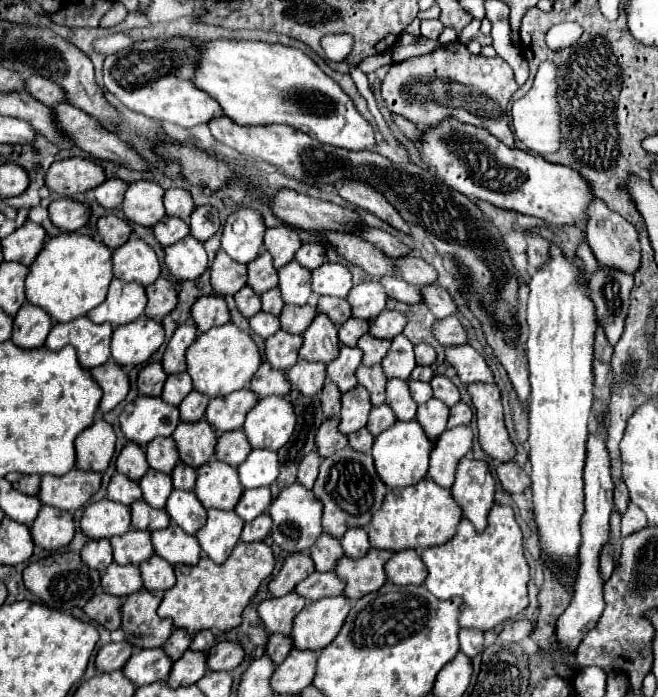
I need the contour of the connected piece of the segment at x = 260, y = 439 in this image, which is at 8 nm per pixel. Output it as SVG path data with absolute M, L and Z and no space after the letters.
M264 397L250 409L242 429L252 449L278 451L290 439L294 425L294 409L286 397Z

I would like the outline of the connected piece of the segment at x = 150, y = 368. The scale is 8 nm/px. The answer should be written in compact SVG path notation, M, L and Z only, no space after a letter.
M148 363L138 373L138 391L146 397L156 397L162 393L166 381L166 373L160 363Z

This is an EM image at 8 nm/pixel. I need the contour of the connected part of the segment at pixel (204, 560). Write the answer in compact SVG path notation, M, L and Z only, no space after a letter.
M256 541L256 543L236 543L232 555L222 563L222 565L216 565L210 557L202 555L200 561L190 567L190 565L176 565L174 567L174 573L176 573L176 585L168 591L164 591L162 595L162 603L158 607L158 617L162 619L172 619L174 621L174 627L176 629L184 629L188 631L190 635L202 631L202 629L218 629L218 631L230 631L234 629L236 625L240 625L240 615L242 615L242 609L248 605L250 597L256 593L256 589L260 587L262 579L268 577L274 569L274 555L272 555L272 549L262 543L262 541Z

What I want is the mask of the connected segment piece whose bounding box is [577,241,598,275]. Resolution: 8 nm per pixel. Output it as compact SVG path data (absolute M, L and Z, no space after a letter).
M586 241L578 246L577 255L584 263L586 274L592 275L598 270L598 262Z

